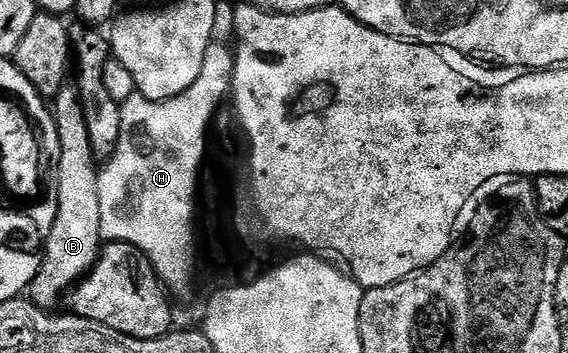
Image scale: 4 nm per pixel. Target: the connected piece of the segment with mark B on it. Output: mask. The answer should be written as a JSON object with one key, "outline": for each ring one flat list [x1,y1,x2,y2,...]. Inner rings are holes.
{"outline":[[62,87,58,96,53,97,52,111,56,134,60,138,56,222,52,222,52,230,41,253,42,265,28,289,29,299,47,310,53,309,53,304,62,295,63,299,68,290,89,273,104,244,100,234,100,161,92,150,92,138,88,138,88,122,84,122,84,106,77,87]]}

